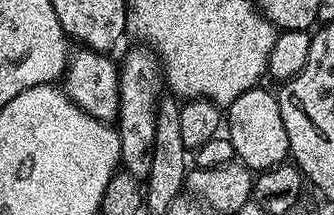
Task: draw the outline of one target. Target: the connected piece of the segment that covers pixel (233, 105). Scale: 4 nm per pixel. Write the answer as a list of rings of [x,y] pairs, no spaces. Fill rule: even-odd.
[[[258,86],[231,102],[227,106],[227,138],[233,147],[234,157],[254,173],[260,174],[286,163],[289,156],[287,126],[283,126],[283,114],[279,114],[276,95],[268,92],[265,86]]]

